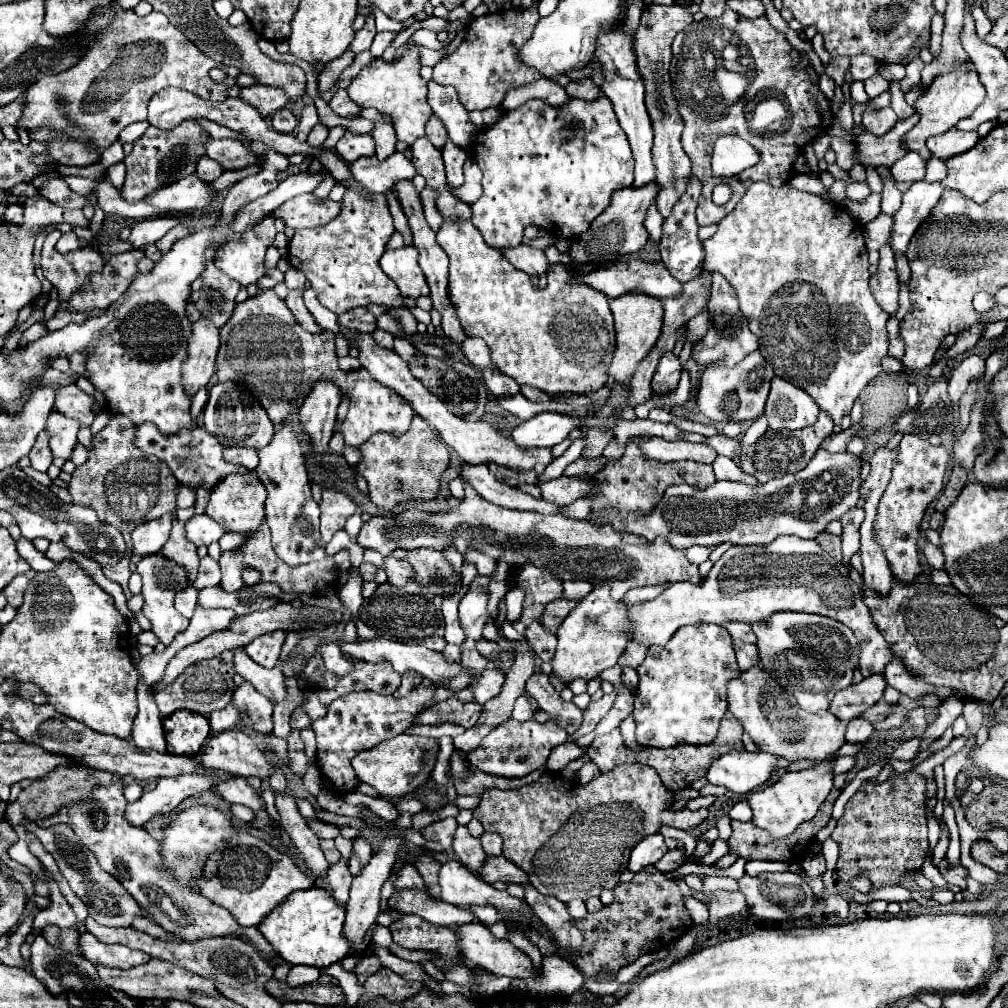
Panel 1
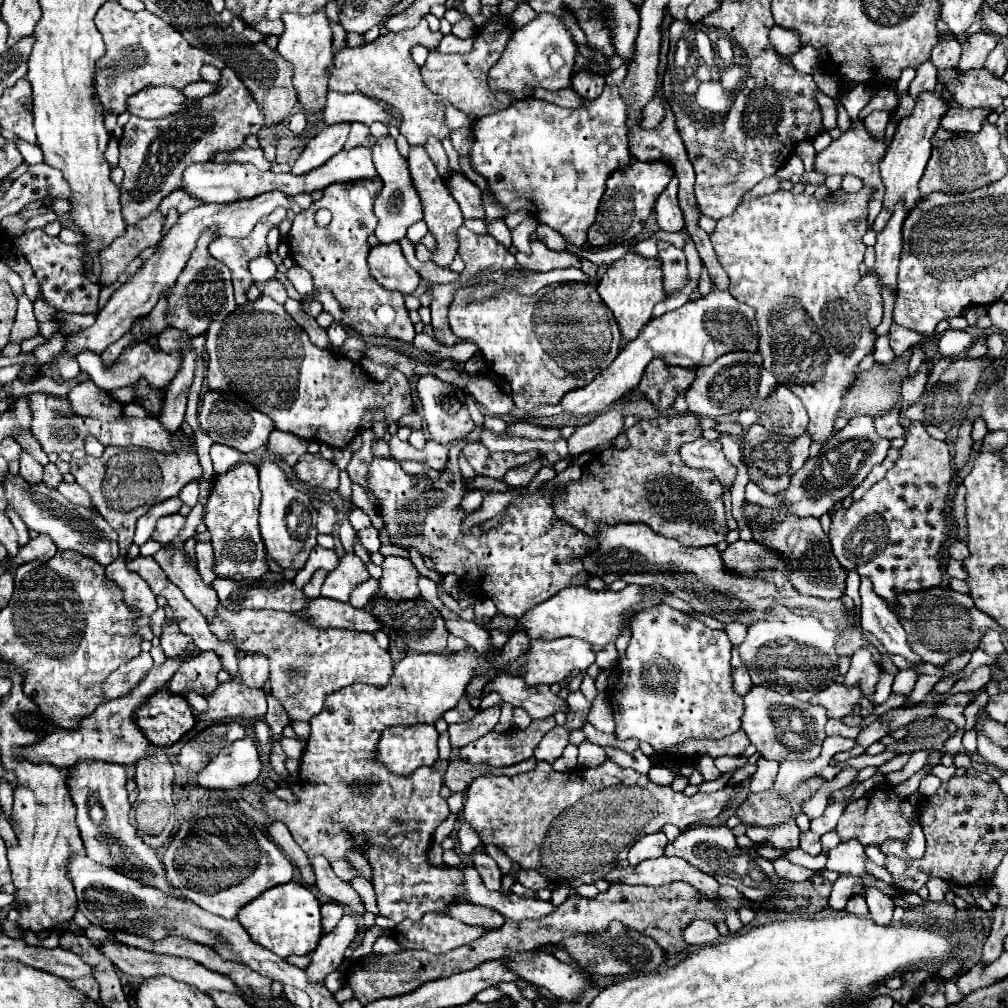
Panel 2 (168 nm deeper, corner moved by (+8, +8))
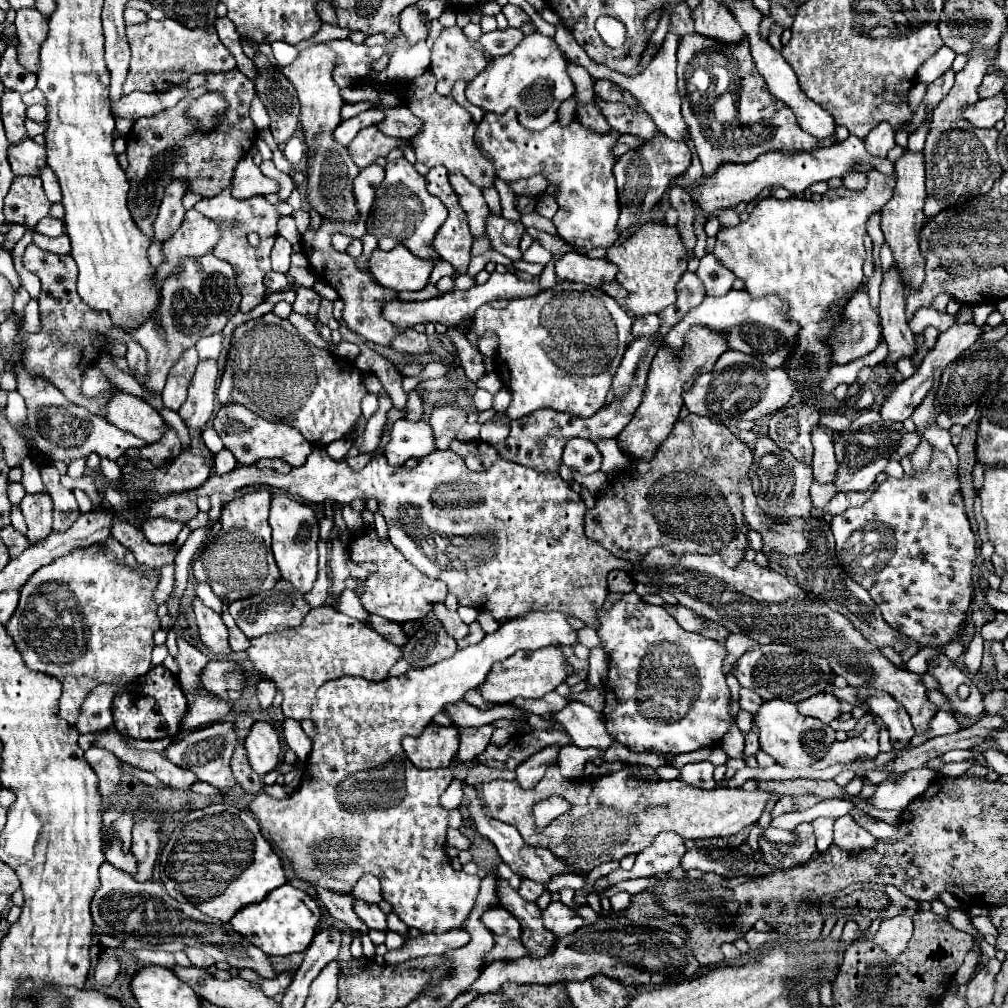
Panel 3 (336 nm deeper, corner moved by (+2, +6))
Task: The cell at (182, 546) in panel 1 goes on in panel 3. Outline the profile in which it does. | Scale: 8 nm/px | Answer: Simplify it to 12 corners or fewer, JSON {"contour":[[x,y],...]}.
{"contour":[[198,596],[192,600],[202,642],[214,654],[228,654],[222,616]]}

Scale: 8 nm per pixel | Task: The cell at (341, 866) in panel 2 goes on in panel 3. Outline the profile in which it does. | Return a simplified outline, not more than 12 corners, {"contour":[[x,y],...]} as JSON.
{"contour":[[364,874],[354,896],[378,904],[382,900],[380,882],[374,874]]}

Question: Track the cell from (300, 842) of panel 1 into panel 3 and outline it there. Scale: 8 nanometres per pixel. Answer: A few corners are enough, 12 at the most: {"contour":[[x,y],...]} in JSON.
{"contour":[[354,898],[354,912],[374,930],[386,928],[386,914]]}

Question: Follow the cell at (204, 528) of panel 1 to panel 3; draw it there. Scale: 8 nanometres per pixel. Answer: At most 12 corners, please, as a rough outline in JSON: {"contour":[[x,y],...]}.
{"contour":[[150,518],[142,532],[152,544],[172,544],[182,522]]}

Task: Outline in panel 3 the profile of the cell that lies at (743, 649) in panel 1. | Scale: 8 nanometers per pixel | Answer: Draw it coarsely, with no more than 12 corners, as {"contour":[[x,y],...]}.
{"contour":[[740,688],[740,708],[756,714],[762,698]]}

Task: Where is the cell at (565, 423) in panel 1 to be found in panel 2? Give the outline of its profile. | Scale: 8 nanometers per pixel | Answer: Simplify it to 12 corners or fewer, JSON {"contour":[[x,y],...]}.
{"contour":[[728,290],[650,320],[568,414],[606,410],[654,358],[706,366],[758,350],[754,308]]}

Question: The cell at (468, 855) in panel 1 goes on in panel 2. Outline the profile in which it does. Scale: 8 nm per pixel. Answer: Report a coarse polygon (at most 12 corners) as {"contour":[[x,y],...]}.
{"contour":[[472,852],[474,868],[488,890],[512,894],[502,888],[498,864],[484,852]]}

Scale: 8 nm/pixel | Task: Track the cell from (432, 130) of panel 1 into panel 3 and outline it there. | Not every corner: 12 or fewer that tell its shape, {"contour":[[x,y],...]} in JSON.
{"contour":[[450,172],[448,180],[468,214],[474,238],[484,234],[490,212],[478,186],[464,174]]}

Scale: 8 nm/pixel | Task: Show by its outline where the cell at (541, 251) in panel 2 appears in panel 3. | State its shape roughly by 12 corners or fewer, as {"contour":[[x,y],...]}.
{"contour":[[568,252],[554,262],[560,280],[592,284],[614,280],[618,268]]}

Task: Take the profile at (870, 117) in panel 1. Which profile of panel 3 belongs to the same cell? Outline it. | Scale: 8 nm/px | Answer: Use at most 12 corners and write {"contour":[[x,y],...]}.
{"contour":[[882,122],[864,138],[872,156],[886,158],[894,130]]}

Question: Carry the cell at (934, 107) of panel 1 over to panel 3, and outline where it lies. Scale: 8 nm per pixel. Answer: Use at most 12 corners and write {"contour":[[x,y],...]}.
{"contour":[[924,154],[894,162],[896,186],[880,210],[904,282],[918,288],[924,258]]}

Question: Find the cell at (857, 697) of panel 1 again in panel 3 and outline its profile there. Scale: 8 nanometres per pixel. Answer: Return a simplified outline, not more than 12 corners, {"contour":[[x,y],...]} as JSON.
{"contour":[[822,692],[800,702],[804,716],[830,724],[840,718],[840,698]]}

